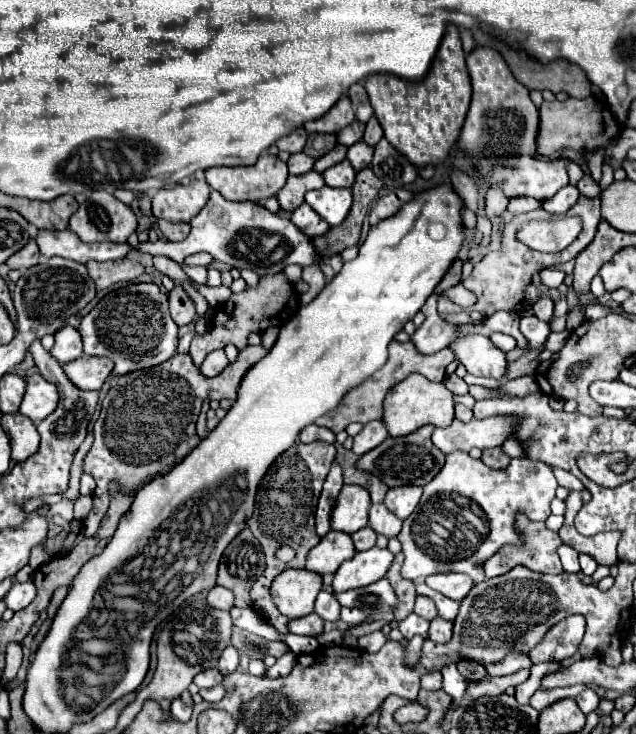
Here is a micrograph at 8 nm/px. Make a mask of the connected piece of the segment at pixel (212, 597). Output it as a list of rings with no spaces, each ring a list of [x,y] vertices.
[[[214,587],[208,591],[208,601],[216,609],[230,609],[230,605],[234,605],[234,595],[224,587]]]

